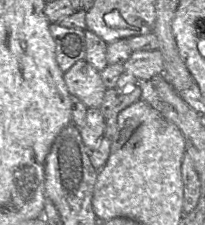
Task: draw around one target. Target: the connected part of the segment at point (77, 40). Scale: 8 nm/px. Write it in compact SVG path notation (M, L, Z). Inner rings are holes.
M50 23L50 33L55 42L57 64L65 73L75 63L86 58L86 36L83 29L72 29Z

